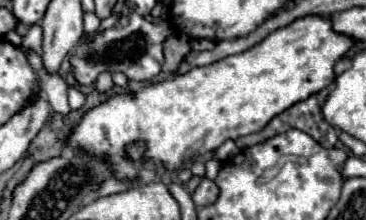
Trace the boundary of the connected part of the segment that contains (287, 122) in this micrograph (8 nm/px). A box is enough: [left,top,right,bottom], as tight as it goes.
[237,96,337,150]

